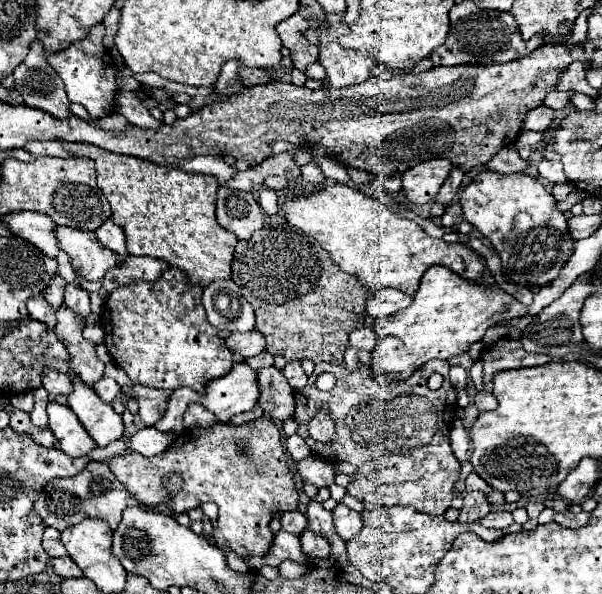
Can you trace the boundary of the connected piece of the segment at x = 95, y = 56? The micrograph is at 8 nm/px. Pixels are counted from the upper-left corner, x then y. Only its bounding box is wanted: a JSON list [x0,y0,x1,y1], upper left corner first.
[49,23,117,117]

